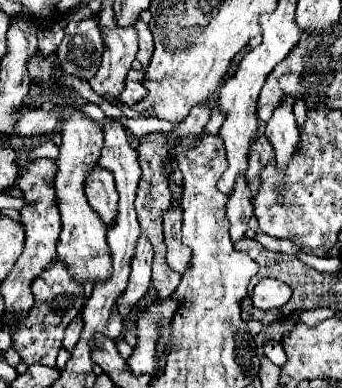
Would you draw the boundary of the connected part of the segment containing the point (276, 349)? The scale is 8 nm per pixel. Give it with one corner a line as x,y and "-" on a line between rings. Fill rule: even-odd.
275,341
265,343
265,355
267,355
275,365
279,365
279,367
287,361
285,351
283,351
283,345
281,345
281,343
275,343

